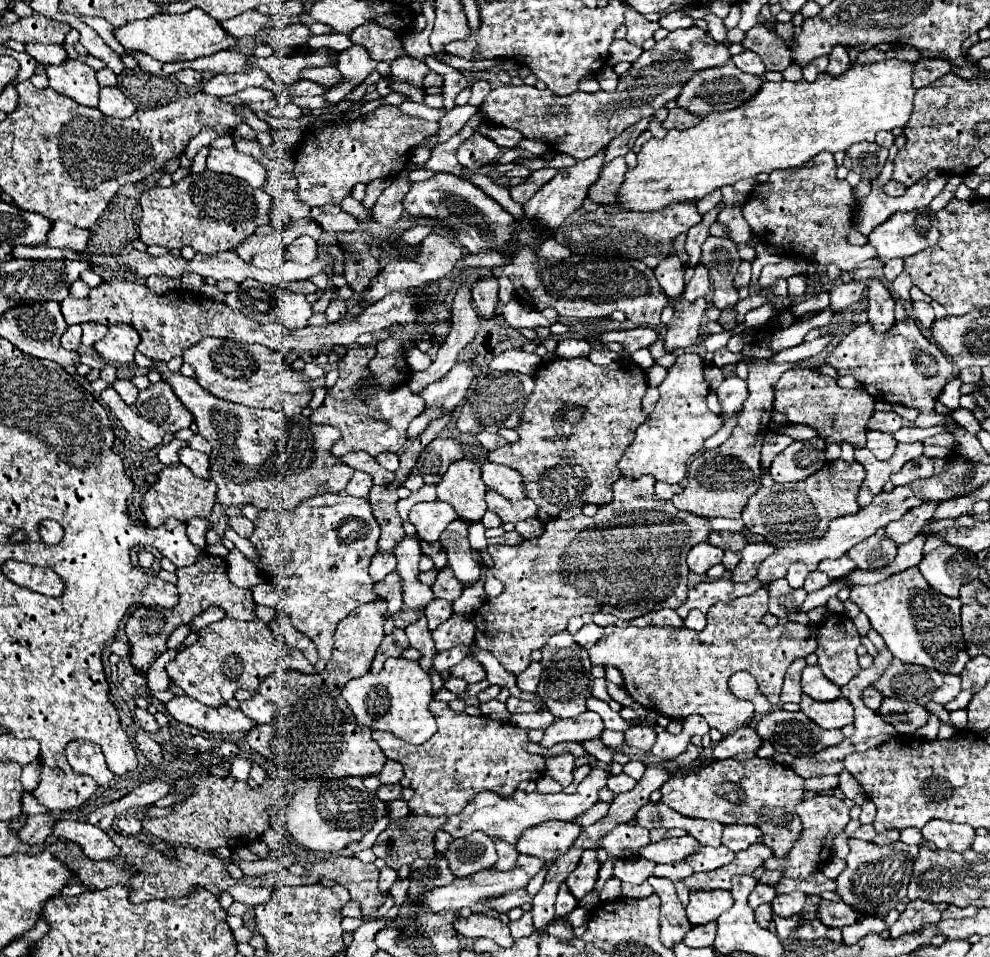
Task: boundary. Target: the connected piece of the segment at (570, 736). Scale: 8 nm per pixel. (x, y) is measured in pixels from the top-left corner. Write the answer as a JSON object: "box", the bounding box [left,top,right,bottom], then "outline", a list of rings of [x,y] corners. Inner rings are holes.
{"box":[540,710,604,748],"outline":[[[586,710],[584,714],[580,714],[572,720],[554,718],[554,722],[544,730],[540,746],[552,748],[560,742],[584,742],[584,740],[600,736],[602,730],[604,730],[602,718],[590,710]]]}

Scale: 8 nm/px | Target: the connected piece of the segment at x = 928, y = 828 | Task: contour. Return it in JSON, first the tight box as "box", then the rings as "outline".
{"box":[922,820,974,852],"outline":[[[932,820],[922,828],[922,836],[928,842],[934,842],[940,850],[964,852],[974,840],[974,830],[968,824],[954,824],[944,820]]]}

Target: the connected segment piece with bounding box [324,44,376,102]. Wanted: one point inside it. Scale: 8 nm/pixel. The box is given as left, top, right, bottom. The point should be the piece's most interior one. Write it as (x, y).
(355, 64)

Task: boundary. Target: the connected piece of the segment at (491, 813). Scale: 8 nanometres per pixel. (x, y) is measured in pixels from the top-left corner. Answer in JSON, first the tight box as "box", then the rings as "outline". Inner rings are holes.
{"box":[444,768,608,844],"outline":[[[594,768],[590,772],[590,776],[586,780],[582,780],[572,794],[566,794],[566,792],[560,792],[560,794],[530,792],[530,794],[526,794],[526,792],[516,790],[510,798],[504,798],[496,792],[484,790],[484,792],[476,794],[476,798],[472,802],[468,802],[468,806],[464,808],[462,814],[450,816],[444,824],[444,830],[450,832],[454,838],[470,836],[472,832],[480,830],[480,832],[488,834],[492,840],[502,840],[502,842],[516,844],[520,834],[530,826],[536,826],[536,824],[542,824],[542,822],[548,822],[548,820],[572,822],[578,814],[586,812],[590,806],[594,806],[598,802],[598,790],[606,786],[606,780],[608,780],[608,770]]]}

